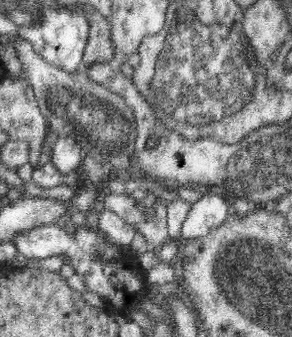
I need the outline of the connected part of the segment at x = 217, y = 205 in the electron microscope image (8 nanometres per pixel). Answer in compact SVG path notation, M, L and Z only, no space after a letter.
M208 192L191 204L182 224L181 240L204 237L211 229L218 227L230 213L231 199L228 195Z

